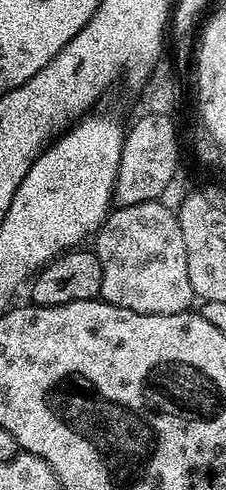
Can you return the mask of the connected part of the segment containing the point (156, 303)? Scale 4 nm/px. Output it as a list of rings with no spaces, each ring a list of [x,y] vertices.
[[[155,200],[124,206],[115,209],[107,217],[96,236],[96,253],[102,269],[101,301],[116,308],[128,308],[137,314],[184,314],[195,305],[192,280],[188,280],[188,252],[184,248],[184,232],[180,232],[177,213],[173,209],[169,210],[164,203]]]

